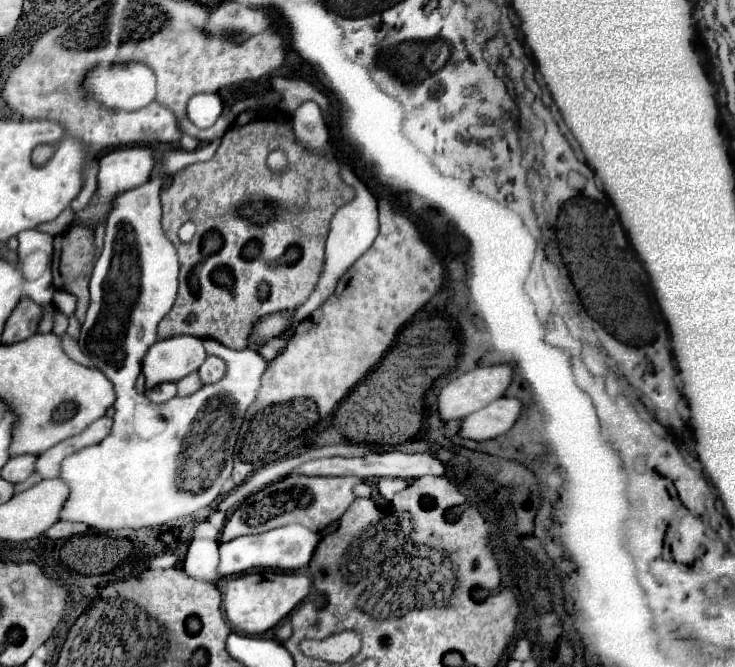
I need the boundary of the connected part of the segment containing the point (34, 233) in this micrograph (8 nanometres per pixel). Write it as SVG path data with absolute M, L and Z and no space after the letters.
M28 230L28 232L20 232L18 234L18 256L20 260L26 258L30 252L34 250L44 250L44 252L52 252L52 236L44 234L40 230Z

